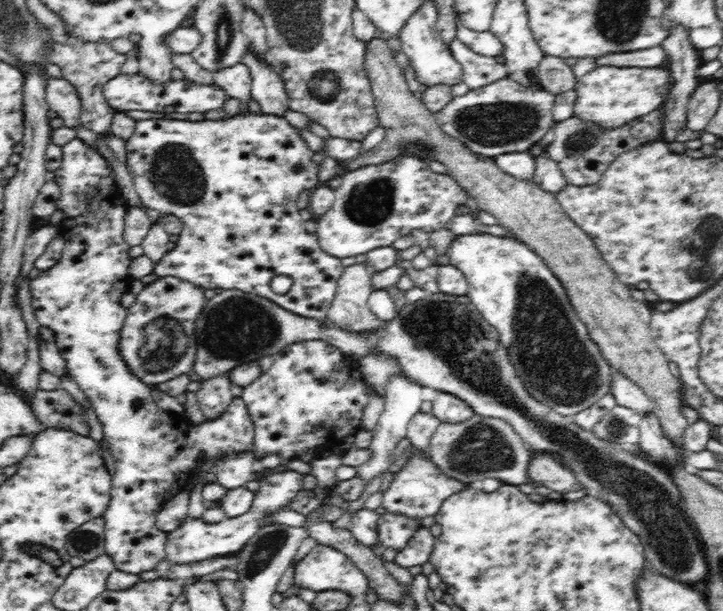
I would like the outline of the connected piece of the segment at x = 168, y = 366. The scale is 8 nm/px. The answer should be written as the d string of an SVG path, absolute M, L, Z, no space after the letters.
M175 276L158 277L159 279L144 286L142 291L137 294L136 302L127 308L127 318L121 329L120 344L118 344L120 356L130 367L132 373L151 386L172 380L172 378L186 374L193 369L196 356L196 343L194 342L196 320L207 301L207 298L204 297L204 288L180 280Z

